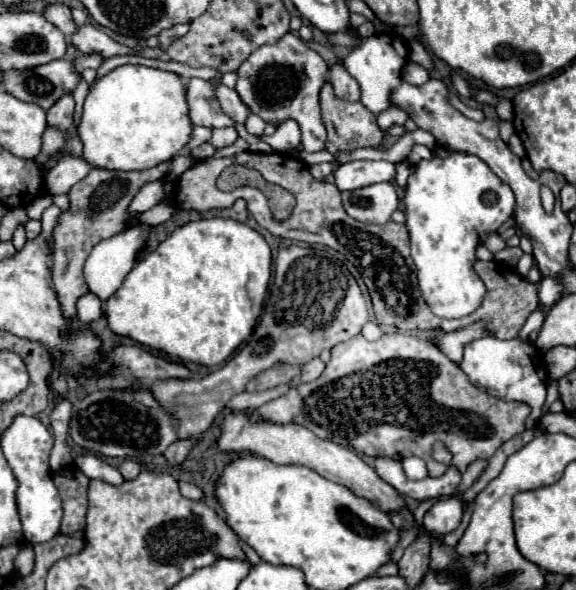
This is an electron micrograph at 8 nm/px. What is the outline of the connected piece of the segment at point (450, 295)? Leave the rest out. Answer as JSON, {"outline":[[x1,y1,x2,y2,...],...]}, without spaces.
{"outline":[[454,152,446,158,420,160,404,194,406,228,416,266,418,288,430,312,438,318,472,314,486,296,486,286,474,272,476,236,484,242,514,213,514,194,478,156]]}

